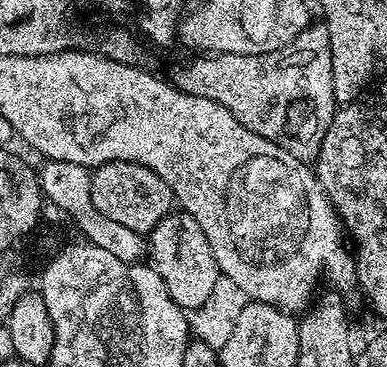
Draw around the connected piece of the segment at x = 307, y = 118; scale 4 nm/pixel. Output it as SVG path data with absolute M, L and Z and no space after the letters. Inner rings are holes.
M313 22L293 43L265 55L221 55L219 53L208 53L203 57L192 58L196 59L188 59L185 63L176 63L172 67L172 72L167 72L166 78L173 87L177 87L179 91L186 93L190 97L206 97L206 101L214 101L218 105L222 105L222 109L226 109L239 123L246 125L246 129L250 129L250 133L258 133L258 137L266 137L266 141L274 141L274 145L286 149L286 153L290 153L293 159L300 160L301 164L308 165L316 160L318 153L322 149L322 141L332 124L332 118L336 116L338 110L338 104L334 97L332 50L328 44L328 29L323 22Z

